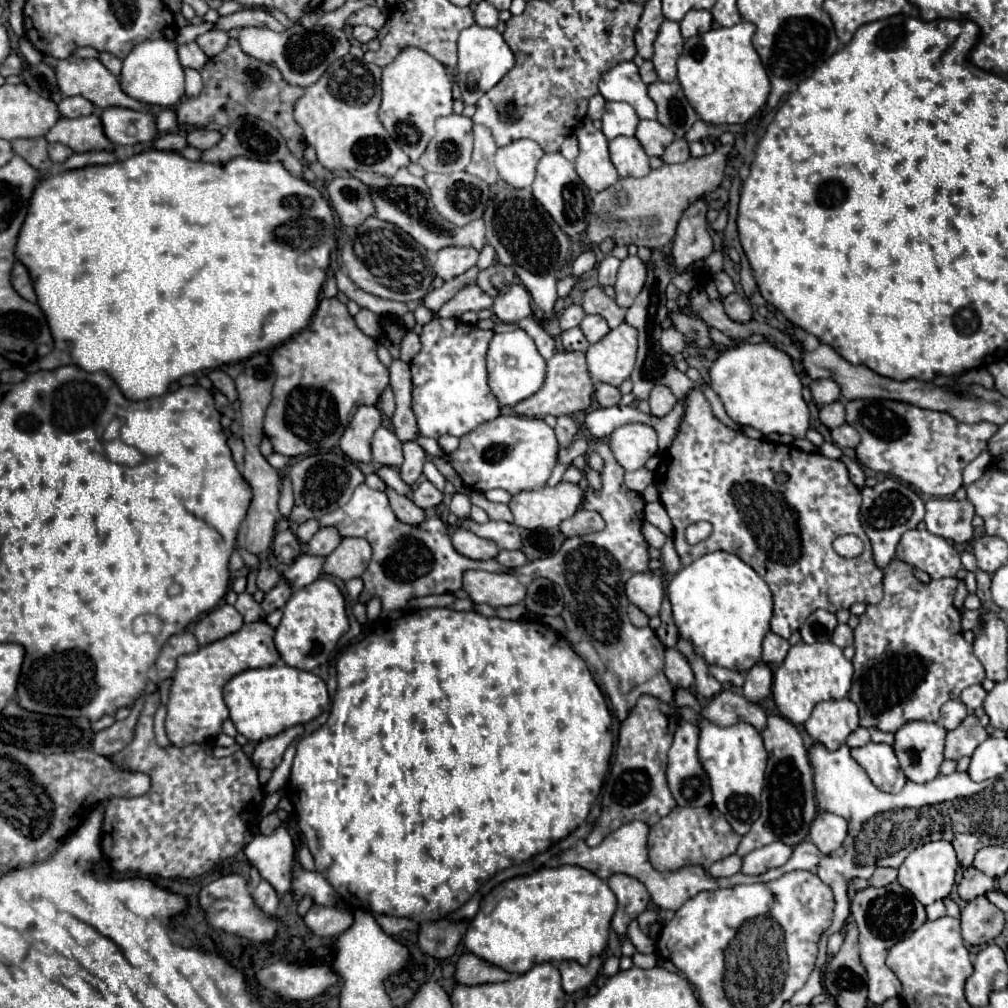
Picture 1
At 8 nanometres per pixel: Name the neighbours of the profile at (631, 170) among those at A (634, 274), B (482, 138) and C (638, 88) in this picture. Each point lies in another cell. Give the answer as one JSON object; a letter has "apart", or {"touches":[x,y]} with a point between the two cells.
{"A":"apart","B":"apart","C":"apart"}

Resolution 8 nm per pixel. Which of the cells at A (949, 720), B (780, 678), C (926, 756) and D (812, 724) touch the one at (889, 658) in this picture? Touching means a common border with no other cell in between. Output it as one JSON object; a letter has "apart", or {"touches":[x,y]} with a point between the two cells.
{"A":{"touches":[943,704]},"B":{"touches":[852,678]},"C":{"touches":[914,720]},"D":{"touches":[857,708]}}

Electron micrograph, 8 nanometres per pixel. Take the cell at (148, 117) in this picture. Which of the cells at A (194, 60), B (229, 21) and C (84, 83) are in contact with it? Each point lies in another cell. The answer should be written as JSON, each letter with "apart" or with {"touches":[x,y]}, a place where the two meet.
{"A":"apart","B":"apart","C":{"touches":[125,107]}}

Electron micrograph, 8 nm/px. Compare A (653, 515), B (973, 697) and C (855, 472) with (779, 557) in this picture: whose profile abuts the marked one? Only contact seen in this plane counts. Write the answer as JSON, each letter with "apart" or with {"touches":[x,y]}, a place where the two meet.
{"A":{"touches":[667,515]},"B":"apart","C":{"touches":[849,475]}}

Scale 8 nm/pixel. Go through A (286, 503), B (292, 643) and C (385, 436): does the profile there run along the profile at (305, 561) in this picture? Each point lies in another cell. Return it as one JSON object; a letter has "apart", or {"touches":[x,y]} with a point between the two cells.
{"A":"apart","B":{"touches":[306,584]},"C":"apart"}

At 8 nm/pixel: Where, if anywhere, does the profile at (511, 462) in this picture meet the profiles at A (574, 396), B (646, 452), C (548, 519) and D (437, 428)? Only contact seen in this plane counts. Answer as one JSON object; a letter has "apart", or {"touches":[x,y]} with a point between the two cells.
{"A":{"touches":[526,416]},"B":"apart","C":{"touches":[529,490]},"D":{"touches":[480,424]}}

